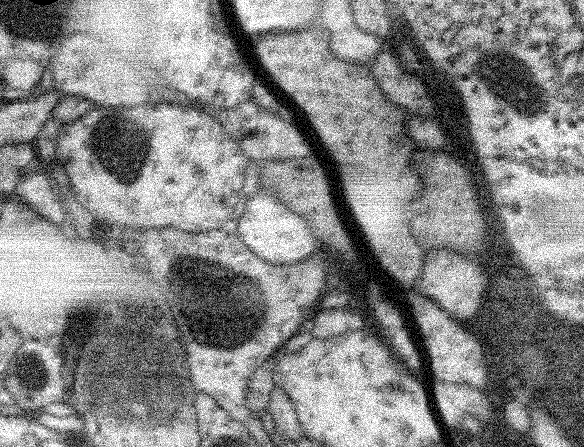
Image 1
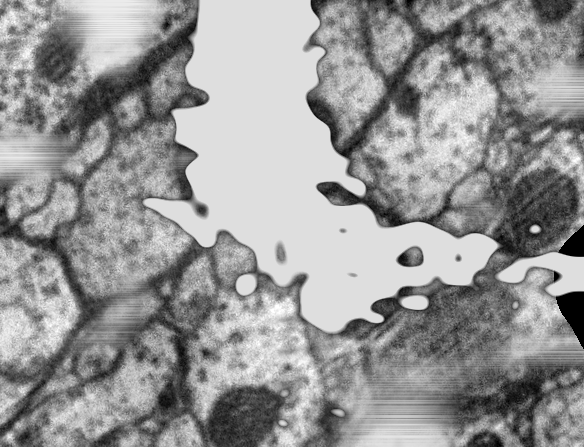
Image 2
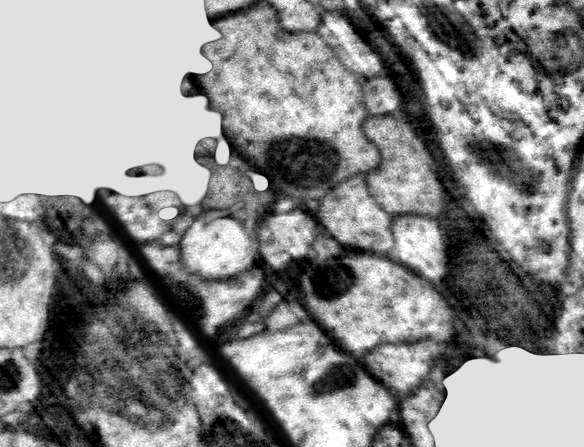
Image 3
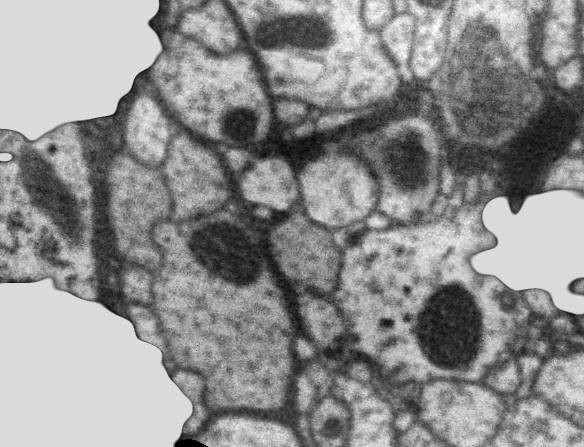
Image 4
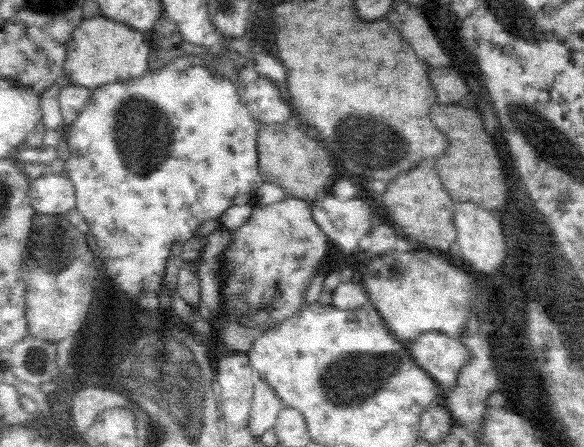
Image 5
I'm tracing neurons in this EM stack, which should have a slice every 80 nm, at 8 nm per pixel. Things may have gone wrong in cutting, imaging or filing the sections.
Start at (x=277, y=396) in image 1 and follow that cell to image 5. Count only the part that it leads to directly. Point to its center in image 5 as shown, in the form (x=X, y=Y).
(x=291, y=428)

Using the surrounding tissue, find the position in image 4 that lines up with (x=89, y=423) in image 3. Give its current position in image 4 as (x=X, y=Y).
(x=541, y=65)

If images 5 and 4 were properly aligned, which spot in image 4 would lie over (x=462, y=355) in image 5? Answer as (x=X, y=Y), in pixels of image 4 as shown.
(x=199, y=25)

